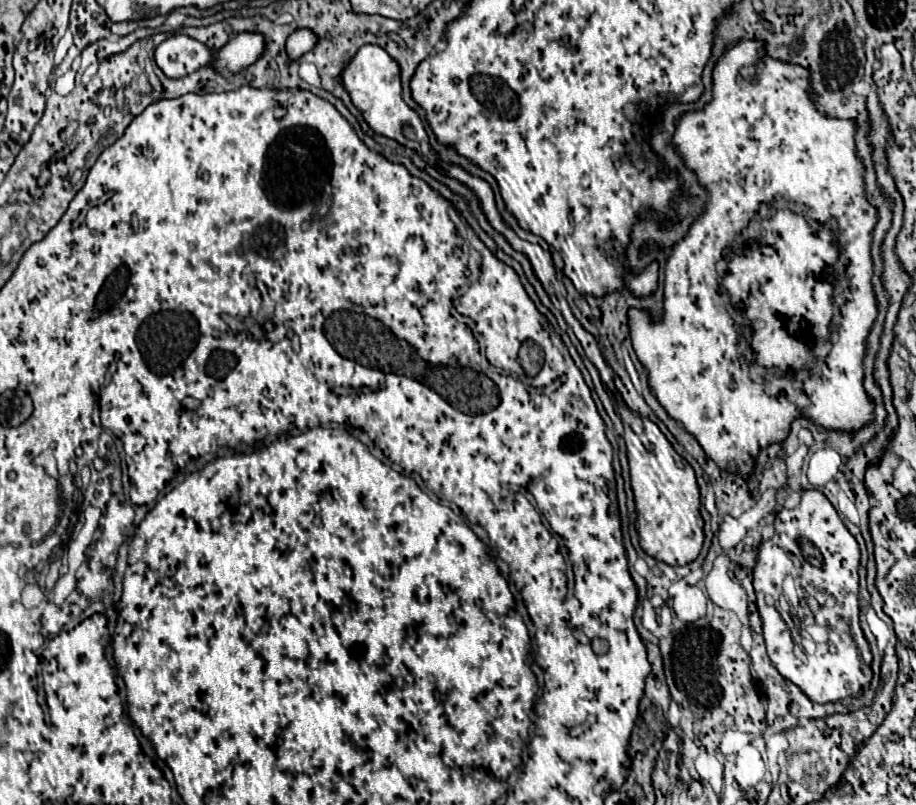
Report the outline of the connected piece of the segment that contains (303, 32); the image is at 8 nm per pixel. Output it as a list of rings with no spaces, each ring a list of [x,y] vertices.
[[[298,28],[294,30],[288,38],[286,38],[286,52],[288,52],[288,60],[294,62],[298,60],[302,54],[310,52],[318,42],[318,36],[310,30],[310,28]]]

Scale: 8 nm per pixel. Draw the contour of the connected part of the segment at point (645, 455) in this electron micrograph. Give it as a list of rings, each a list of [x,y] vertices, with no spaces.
[[[640,418],[642,428],[634,430],[624,424],[624,440],[630,469],[632,490],[638,510],[640,546],[652,558],[670,564],[686,566],[694,562],[704,544],[704,520],[700,516],[700,490],[694,468],[672,448],[656,424]]]

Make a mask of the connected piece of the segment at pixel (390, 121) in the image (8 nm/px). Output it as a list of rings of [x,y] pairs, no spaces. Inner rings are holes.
[[[366,44],[344,68],[342,80],[344,80],[344,88],[348,90],[354,106],[364,114],[368,126],[374,132],[388,136],[392,140],[398,140],[400,144],[412,146],[414,150],[424,150],[424,146],[428,146],[428,134],[422,126],[420,116],[402,100],[400,66],[396,64],[396,60],[392,60],[392,56],[388,56],[388,52],[384,52],[380,46]],[[404,126],[410,126],[414,130],[416,140],[406,140],[406,136],[402,134]]]

